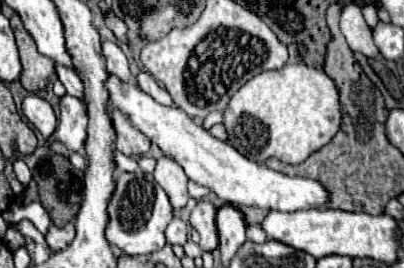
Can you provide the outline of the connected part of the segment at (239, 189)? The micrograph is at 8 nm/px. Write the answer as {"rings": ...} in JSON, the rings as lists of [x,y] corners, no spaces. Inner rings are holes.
{"rings":[[[108,73],[104,87],[108,91],[110,109],[122,111],[138,131],[142,131],[152,143],[156,143],[162,149],[166,157],[174,159],[184,169],[188,179],[212,189],[228,205],[252,205],[282,213],[294,213],[306,209],[322,209],[328,203],[330,195],[322,187],[322,183],[306,177],[288,177],[266,165],[246,159],[232,145],[216,139],[202,125],[196,125],[192,117],[188,117],[180,109],[156,103],[138,85],[126,83],[116,75]]]}

